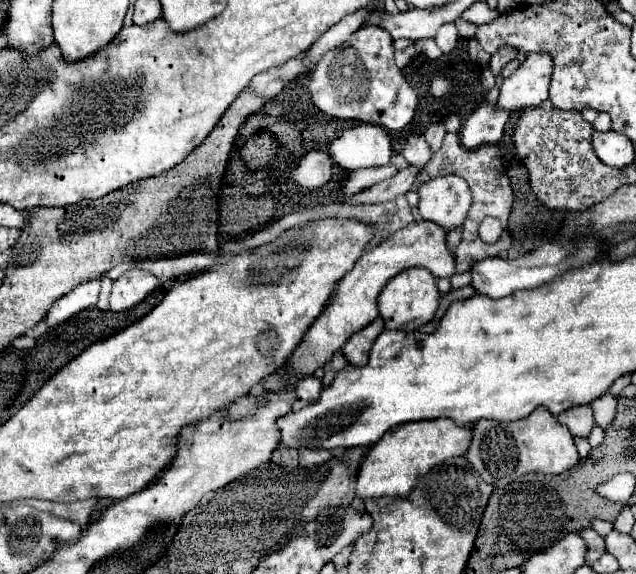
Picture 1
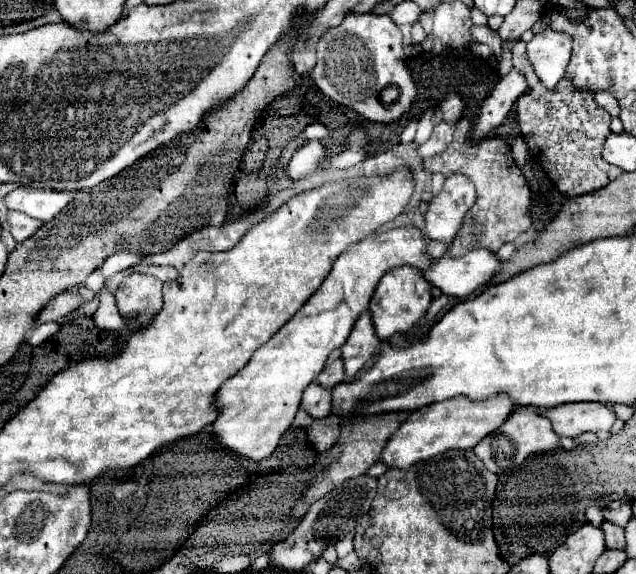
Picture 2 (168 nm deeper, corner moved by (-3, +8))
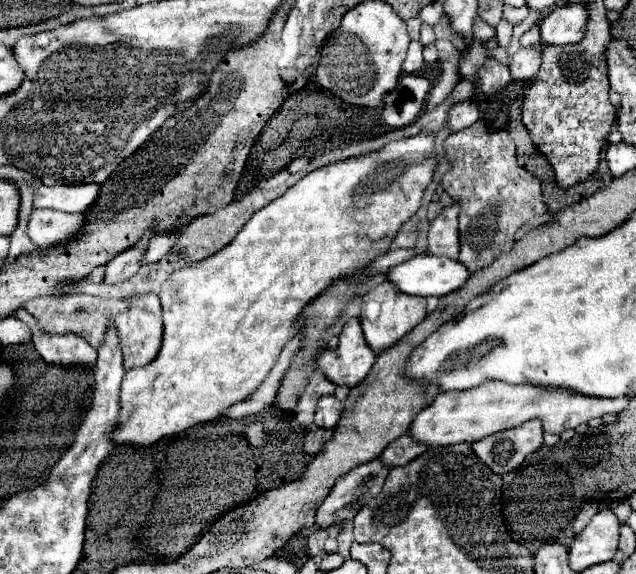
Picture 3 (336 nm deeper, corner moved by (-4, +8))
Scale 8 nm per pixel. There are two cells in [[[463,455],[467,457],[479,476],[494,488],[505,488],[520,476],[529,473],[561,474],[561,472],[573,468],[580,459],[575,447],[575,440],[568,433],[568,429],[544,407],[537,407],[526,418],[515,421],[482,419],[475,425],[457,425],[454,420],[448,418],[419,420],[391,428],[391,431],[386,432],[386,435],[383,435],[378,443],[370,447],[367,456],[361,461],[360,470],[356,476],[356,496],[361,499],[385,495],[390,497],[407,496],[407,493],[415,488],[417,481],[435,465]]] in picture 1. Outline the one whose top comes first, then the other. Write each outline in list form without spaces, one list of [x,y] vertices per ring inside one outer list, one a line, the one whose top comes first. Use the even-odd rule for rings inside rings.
[[[537,407],[526,418],[515,421],[479,420],[472,425],[471,445],[464,456],[494,488],[505,488],[529,473],[561,474],[580,459],[568,429],[544,407]]]
[[[439,418],[433,420],[419,420],[400,424],[386,432],[378,443],[370,447],[367,456],[361,461],[360,470],[356,476],[355,492],[361,499],[366,497],[401,497],[407,496],[415,488],[417,481],[427,474],[435,465],[454,457],[465,455],[472,441],[472,425],[457,425],[454,420]]]

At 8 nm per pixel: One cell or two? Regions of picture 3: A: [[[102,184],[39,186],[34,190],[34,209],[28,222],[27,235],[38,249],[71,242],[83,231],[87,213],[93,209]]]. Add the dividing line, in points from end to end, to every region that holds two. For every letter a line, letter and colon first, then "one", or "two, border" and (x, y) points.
A: two, border (34, 209), (49, 207), (60, 211), (83, 213)

